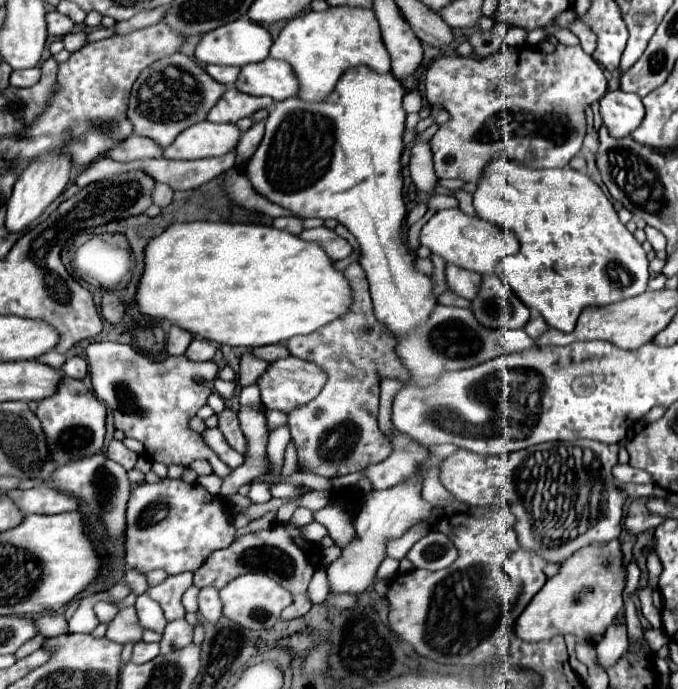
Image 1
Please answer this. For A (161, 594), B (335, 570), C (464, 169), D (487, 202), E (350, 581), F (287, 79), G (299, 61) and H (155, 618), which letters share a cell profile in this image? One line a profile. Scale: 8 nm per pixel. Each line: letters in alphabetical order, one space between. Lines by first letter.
A
B E
C
D
F
G
H

